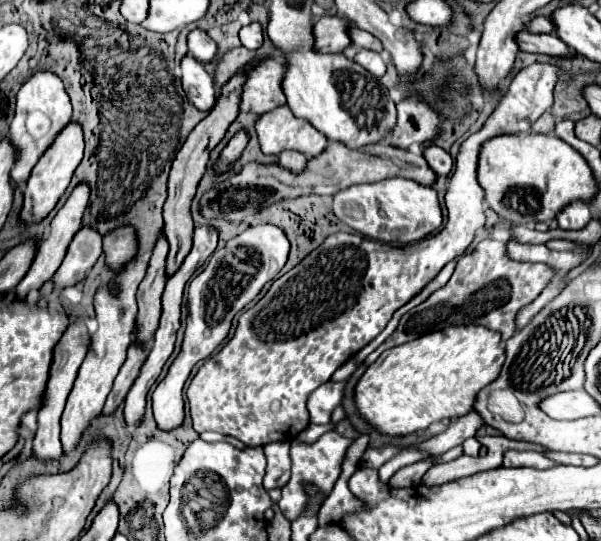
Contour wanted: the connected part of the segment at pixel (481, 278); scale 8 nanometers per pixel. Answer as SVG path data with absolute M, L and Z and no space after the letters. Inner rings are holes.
M485 238L471 254L459 258L447 286L433 292L423 304L415 306L401 318L399 328L373 354L367 356L365 364L373 364L389 348L415 340L425 332L447 328L451 324L481 324L485 328L501 332L503 340L507 340L515 334L517 312L525 304L529 304L529 300L535 300L543 292L545 284L549 284L549 276L553 276L553 272L549 272L547 264L509 260L503 242Z

